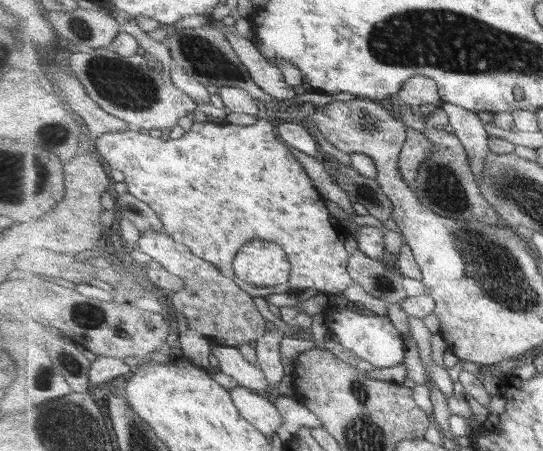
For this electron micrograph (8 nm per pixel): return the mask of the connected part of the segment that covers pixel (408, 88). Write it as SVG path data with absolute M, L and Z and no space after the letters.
M416 75L404 83L397 96L410 106L420 104L435 104L438 106L441 100L438 83L428 76Z

